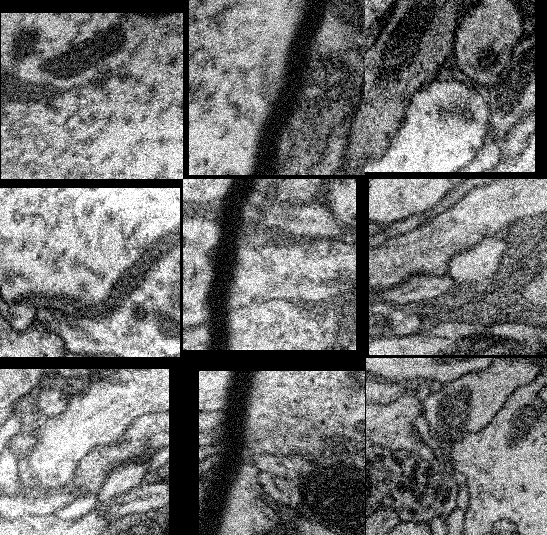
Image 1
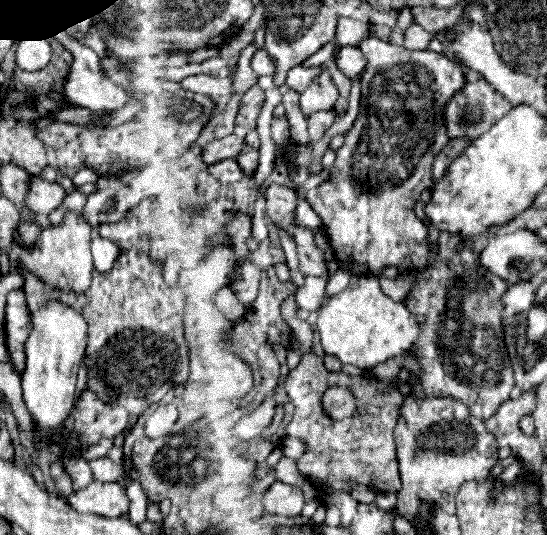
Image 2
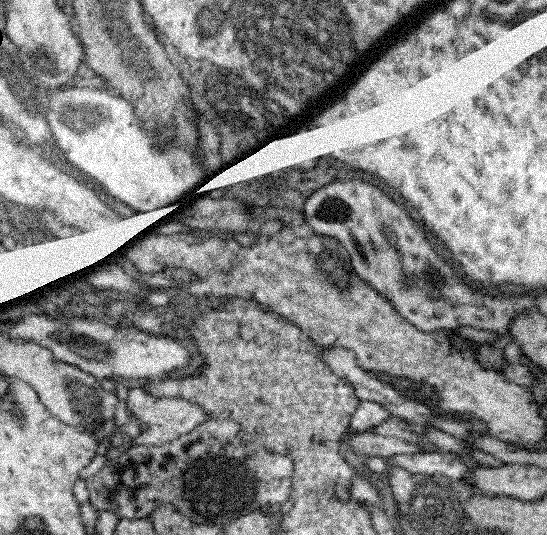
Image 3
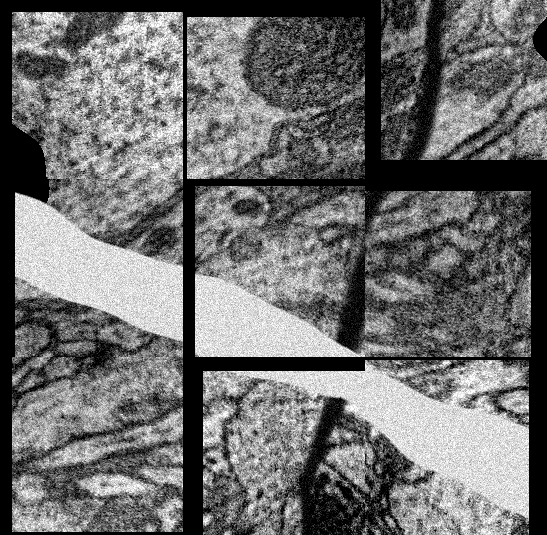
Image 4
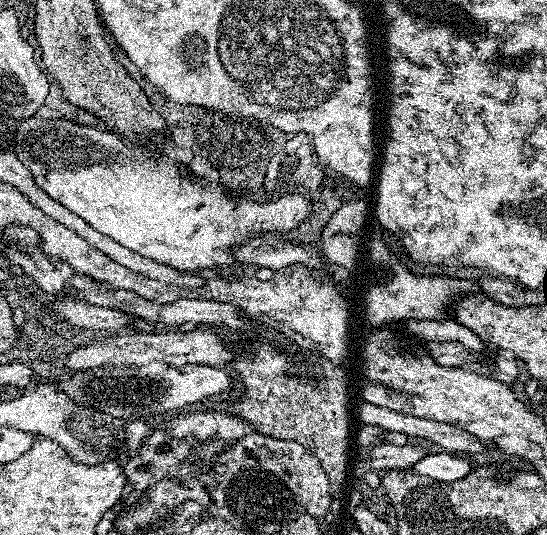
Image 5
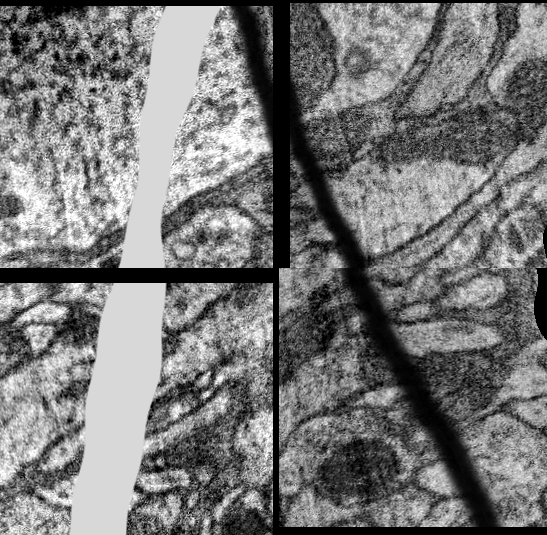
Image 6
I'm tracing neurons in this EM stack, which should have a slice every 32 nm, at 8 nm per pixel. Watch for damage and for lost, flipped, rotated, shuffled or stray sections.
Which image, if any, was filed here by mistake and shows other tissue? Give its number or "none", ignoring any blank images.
2

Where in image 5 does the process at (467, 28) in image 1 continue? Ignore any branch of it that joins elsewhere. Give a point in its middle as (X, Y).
(2, 64)

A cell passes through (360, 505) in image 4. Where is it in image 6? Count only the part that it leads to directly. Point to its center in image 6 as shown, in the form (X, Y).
(344, 454)

